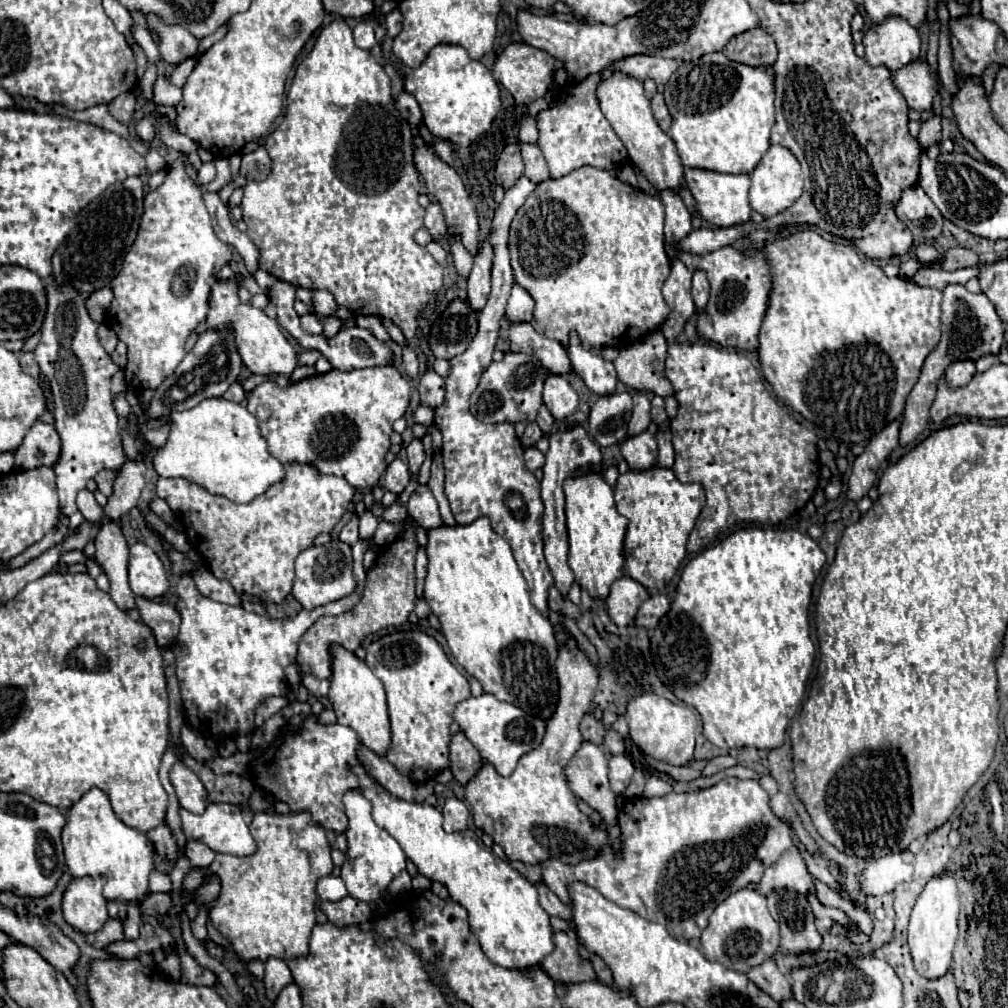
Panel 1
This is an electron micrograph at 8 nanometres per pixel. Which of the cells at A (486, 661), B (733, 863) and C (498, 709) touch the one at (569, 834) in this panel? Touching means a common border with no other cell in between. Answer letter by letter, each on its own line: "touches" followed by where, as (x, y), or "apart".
A: touches (557, 681)
B: touches (578, 861)
C: touches (519, 758)

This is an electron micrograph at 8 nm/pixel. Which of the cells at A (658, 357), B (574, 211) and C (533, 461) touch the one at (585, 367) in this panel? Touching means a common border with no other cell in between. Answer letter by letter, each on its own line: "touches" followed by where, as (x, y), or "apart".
A: touches (616, 373)
B: touches (578, 338)
C: apart

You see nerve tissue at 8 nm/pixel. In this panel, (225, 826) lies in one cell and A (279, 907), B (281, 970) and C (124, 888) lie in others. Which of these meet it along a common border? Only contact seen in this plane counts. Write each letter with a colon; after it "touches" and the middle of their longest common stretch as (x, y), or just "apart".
A: touches (243, 855)
B: apart
C: apart

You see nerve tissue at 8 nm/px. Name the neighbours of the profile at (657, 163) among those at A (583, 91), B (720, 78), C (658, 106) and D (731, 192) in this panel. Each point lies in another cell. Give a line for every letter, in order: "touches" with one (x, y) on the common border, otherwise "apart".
A: touches (610, 123)
B: touches (676, 149)
C: touches (656, 119)
D: touches (682, 175)

